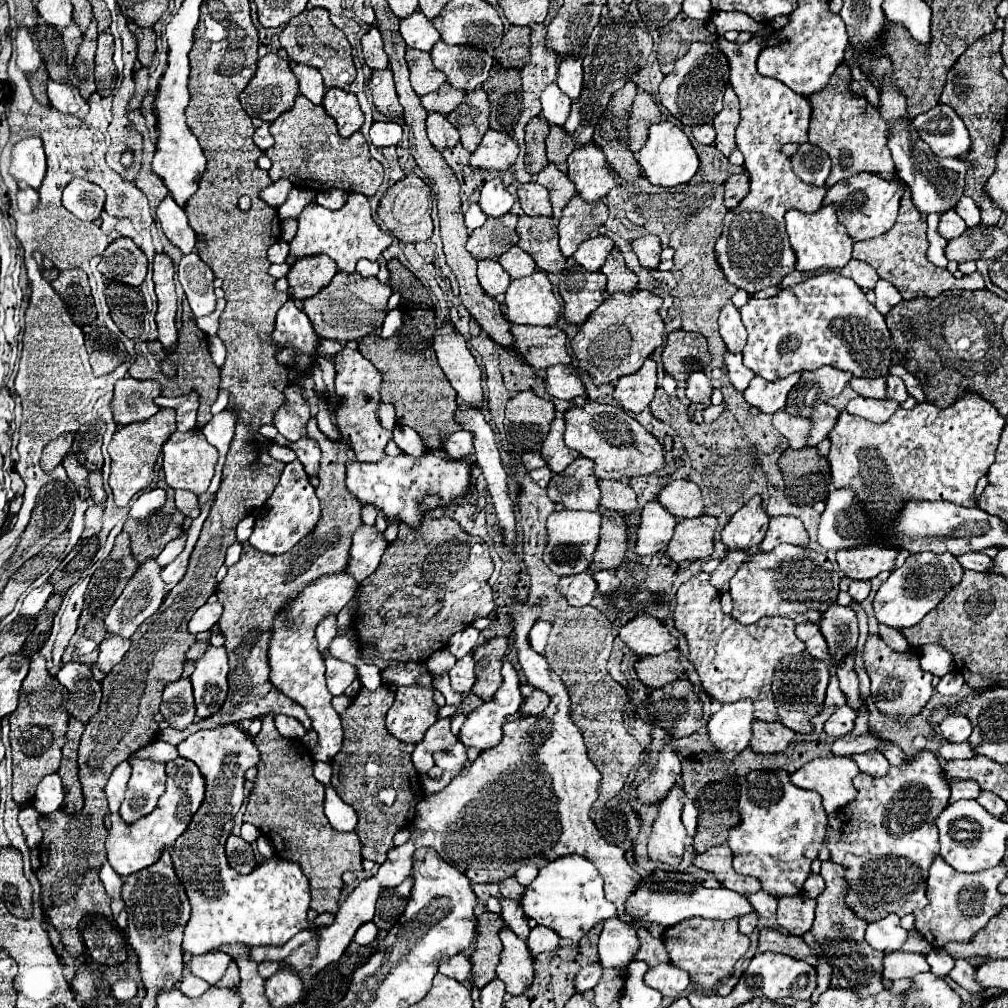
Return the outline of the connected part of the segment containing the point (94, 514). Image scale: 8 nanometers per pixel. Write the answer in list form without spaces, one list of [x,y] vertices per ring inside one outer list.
[[[91,505],[85,513],[85,531],[83,539],[89,539],[101,531],[101,515],[103,515],[105,505]]]

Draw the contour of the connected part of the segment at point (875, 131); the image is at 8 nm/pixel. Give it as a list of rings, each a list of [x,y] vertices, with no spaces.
[[[839,65],[831,75],[827,87],[809,95],[811,103],[811,125],[809,125],[809,143],[821,147],[829,153],[833,167],[825,185],[831,187],[843,179],[849,179],[857,173],[875,173],[887,181],[897,179],[891,151],[887,147],[887,123],[881,121],[881,115],[867,99],[857,99],[849,93],[851,73],[847,67]]]

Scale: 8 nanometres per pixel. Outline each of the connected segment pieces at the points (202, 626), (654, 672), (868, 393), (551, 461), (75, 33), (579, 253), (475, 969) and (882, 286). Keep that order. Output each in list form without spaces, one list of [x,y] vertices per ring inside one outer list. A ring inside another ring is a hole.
[[[219,601],[217,603],[205,603],[199,611],[195,611],[193,619],[189,621],[189,631],[191,633],[209,631],[219,621],[221,613],[223,613],[223,607]]]
[[[677,649],[665,651],[655,657],[641,657],[635,663],[635,671],[637,671],[639,681],[647,687],[657,689],[657,687],[663,687],[663,685],[679,679],[679,677],[685,677],[683,667],[677,657],[679,657]]]
[[[853,377],[849,381],[849,385],[861,397],[885,399],[885,377],[877,377],[877,379],[859,379],[859,377]]]
[[[561,417],[553,419],[549,435],[547,435],[547,439],[545,439],[543,447],[541,447],[541,455],[545,459],[545,465],[553,473],[561,473],[569,463],[573,463],[579,457],[573,449],[569,449],[563,443],[563,431],[565,431],[565,421]]]
[[[73,21],[69,23],[65,29],[63,29],[63,43],[65,43],[65,57],[67,57],[67,63],[71,65],[75,55],[77,55],[77,49],[79,49],[79,43],[83,41],[83,33],[79,31],[79,25]]]
[[[595,237],[595,239],[587,239],[579,245],[579,249],[575,251],[575,261],[589,273],[599,271],[609,255],[609,251],[613,249],[613,241],[609,237]]]
[[[485,911],[477,917],[477,937],[475,949],[471,953],[471,987],[483,989],[489,981],[495,979],[495,967],[501,955],[501,939],[499,929],[503,927],[503,919],[497,913]]]
[[[877,281],[877,287],[873,289],[875,295],[877,295],[877,301],[875,301],[875,307],[881,315],[887,315],[899,301],[901,301],[901,295],[899,291],[889,283],[889,281]]]

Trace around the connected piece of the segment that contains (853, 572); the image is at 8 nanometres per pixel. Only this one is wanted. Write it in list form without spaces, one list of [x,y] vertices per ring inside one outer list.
[[[855,547],[855,549],[843,549],[837,553],[837,565],[841,573],[849,579],[861,579],[871,581],[881,571],[891,571],[897,557],[895,547]]]

